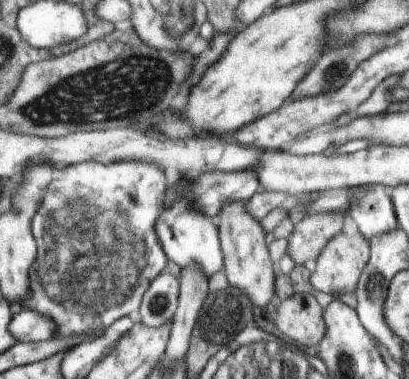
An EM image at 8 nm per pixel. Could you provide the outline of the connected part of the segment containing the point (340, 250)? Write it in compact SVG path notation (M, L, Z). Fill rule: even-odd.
M340 232L332 240L329 240L317 258L317 265L314 273L311 274L313 288L320 292L333 294L336 298L345 292L356 290L356 284L360 280L360 274L370 258L370 246L362 238L362 234L349 235Z

